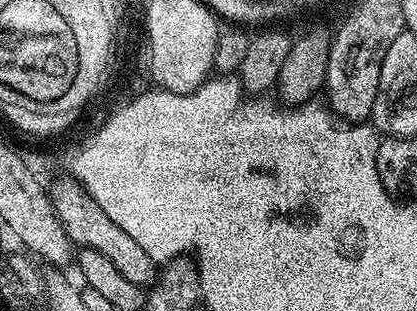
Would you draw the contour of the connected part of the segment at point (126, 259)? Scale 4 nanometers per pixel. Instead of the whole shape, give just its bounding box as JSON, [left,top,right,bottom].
[51,179,159,288]

